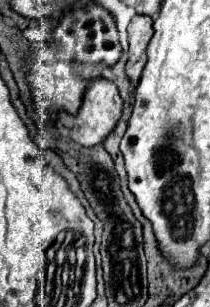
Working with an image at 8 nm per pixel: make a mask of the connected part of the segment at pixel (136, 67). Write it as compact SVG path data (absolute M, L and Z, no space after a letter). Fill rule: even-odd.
M135 16L127 26L127 42L129 42L129 60L125 64L125 72L131 84L137 84L141 78L141 70L145 64L145 48L153 36L153 20L149 16Z

